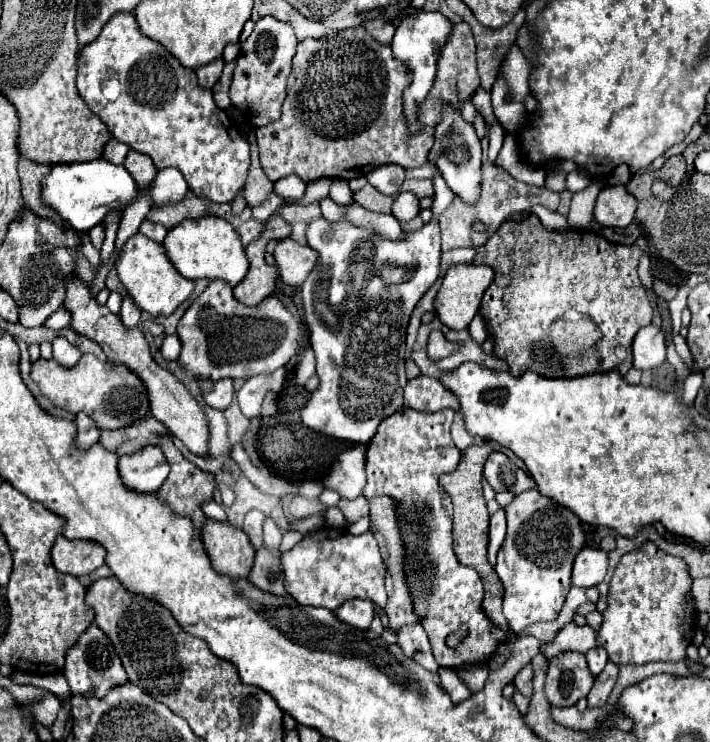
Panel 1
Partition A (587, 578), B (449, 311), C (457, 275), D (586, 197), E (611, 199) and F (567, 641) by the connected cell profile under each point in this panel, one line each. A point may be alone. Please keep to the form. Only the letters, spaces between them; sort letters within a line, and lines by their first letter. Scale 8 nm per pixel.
A
B C
D
E
F

